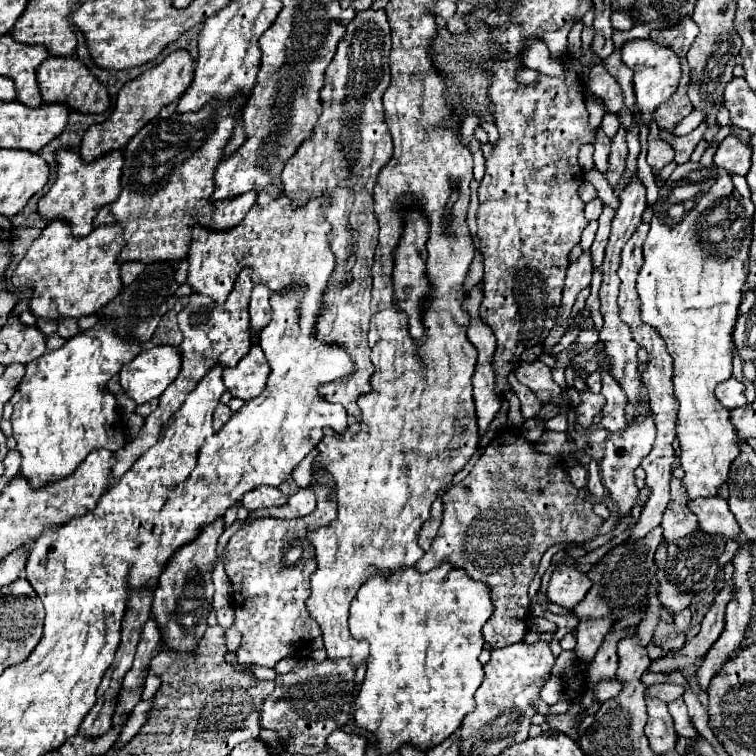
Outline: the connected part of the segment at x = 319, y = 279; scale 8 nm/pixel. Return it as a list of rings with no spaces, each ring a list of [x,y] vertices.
[[[284,193],[268,207],[254,205],[242,223],[228,231],[208,231],[192,225],[186,283],[194,293],[212,297],[216,303],[226,301],[238,273],[246,267],[252,267],[256,277],[260,277],[254,279],[254,285],[262,283],[274,293],[302,287],[304,297],[300,301],[300,327],[304,335],[312,335],[320,299],[334,269],[334,255],[328,243],[330,225],[324,219],[324,207],[330,205],[330,199],[310,199],[308,205],[300,209],[288,209],[286,205],[290,205],[290,199]]]

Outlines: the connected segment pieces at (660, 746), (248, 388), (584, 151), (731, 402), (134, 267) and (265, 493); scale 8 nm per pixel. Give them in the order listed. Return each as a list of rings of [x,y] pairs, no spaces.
[[[646,699],[648,707],[648,723],[646,723],[646,737],[654,753],[662,755],[676,745],[676,731],[670,713],[666,711],[666,703],[658,699]]]
[[[252,345],[250,353],[244,359],[240,359],[236,367],[224,369],[222,381],[226,389],[232,393],[232,397],[250,401],[258,393],[262,393],[268,375],[270,375],[270,367],[262,349],[258,345]]]
[[[584,145],[584,147],[580,149],[578,161],[580,161],[580,167],[582,167],[584,171],[588,171],[588,169],[594,167],[594,163],[592,163],[592,153],[594,153],[594,147],[592,147],[592,145]]]
[[[728,379],[724,383],[720,383],[716,389],[716,399],[722,403],[722,407],[726,409],[736,409],[736,407],[742,407],[746,405],[746,395],[744,395],[744,385],[736,379]]]
[[[124,263],[122,269],[120,269],[122,285],[130,285],[142,271],[144,271],[144,265],[142,263]]]
[[[262,485],[254,491],[248,491],[242,499],[242,505],[248,511],[256,511],[256,509],[266,509],[266,507],[282,507],[286,505],[286,495],[282,495],[280,489],[270,487],[270,485]]]

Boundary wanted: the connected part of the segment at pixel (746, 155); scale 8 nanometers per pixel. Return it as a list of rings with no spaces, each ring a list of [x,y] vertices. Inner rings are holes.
[[[728,135],[716,155],[714,155],[714,163],[726,171],[732,171],[732,173],[738,173],[738,175],[746,175],[748,169],[750,169],[750,145],[748,143],[742,143],[742,139],[738,139],[736,135]]]

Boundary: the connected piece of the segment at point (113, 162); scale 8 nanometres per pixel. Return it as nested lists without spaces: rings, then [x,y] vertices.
[[[62,149],[56,153],[58,161],[58,177],[50,191],[38,201],[38,215],[50,223],[50,221],[66,221],[72,227],[74,237],[86,237],[92,231],[92,219],[100,211],[100,207],[114,203],[120,195],[120,175],[124,157],[120,151],[112,151],[96,159],[94,163],[82,163],[78,159],[78,153],[72,149]]]

